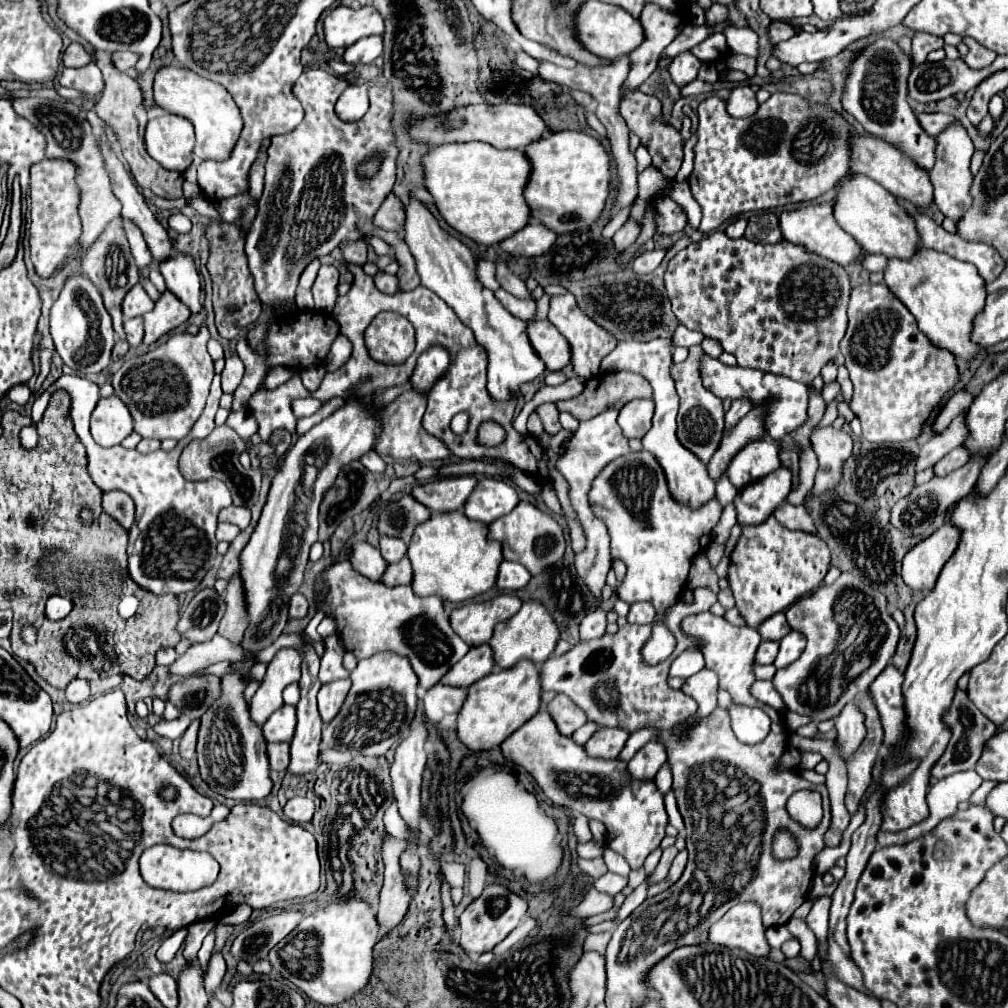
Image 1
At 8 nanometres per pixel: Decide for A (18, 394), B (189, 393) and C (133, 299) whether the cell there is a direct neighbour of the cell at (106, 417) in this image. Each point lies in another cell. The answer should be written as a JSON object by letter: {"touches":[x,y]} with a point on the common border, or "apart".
{"A":"apart","B":{"touches":[127,408]},"C":"apart"}

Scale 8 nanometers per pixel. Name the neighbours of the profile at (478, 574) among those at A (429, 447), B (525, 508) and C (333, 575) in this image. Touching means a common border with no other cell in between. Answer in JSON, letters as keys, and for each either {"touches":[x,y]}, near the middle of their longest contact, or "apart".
{"A":"apart","B":{"touches":[496,541]},"C":{"touches":[427,595]}}

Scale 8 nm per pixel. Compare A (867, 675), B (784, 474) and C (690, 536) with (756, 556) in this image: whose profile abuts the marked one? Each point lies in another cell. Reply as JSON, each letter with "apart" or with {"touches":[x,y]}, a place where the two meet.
{"A":{"touches":[801,597]},"B":{"touches":[757,524]},"C":"apart"}

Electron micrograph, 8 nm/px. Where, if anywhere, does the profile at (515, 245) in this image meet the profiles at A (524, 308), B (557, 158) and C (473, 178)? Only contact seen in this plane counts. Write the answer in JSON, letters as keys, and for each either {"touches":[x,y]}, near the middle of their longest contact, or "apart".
{"A":"apart","B":{"touches":[545,225]},"C":{"touches":[514,233]}}

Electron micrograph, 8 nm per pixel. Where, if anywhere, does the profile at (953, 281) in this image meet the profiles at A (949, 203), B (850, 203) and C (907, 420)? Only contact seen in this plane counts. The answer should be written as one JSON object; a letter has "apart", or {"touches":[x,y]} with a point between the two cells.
{"A":"apart","B":{"touches":[906,258]},"C":{"touches":[916,320]}}

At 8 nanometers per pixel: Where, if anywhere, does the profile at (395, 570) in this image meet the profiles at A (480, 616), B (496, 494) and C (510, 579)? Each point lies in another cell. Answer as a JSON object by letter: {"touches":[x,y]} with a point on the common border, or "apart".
{"A":"apart","B":"apart","C":"apart"}

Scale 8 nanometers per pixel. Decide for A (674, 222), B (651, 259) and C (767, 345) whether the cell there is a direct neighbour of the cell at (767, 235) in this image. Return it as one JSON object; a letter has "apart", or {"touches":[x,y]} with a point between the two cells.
{"A":"apart","B":"apart","C":{"touches":[761,243]}}

